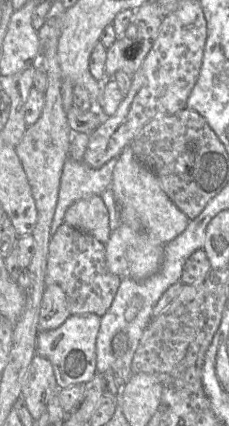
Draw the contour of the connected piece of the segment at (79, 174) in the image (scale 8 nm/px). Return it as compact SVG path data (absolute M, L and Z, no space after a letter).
M67 158L63 167L58 201L51 226L54 234L64 223L64 215L74 202L109 189L117 159L111 159L99 169L92 169L83 160Z

